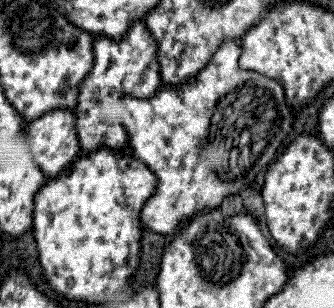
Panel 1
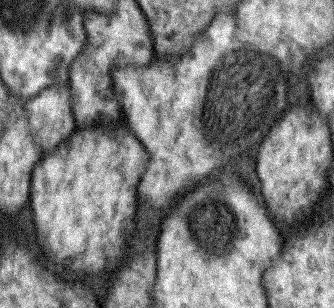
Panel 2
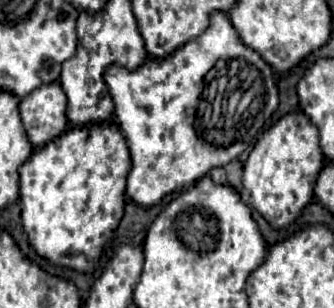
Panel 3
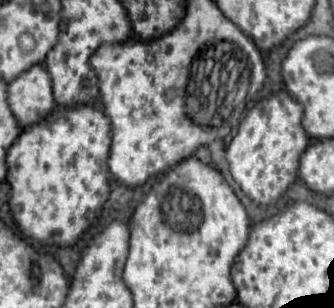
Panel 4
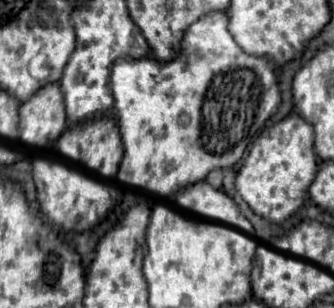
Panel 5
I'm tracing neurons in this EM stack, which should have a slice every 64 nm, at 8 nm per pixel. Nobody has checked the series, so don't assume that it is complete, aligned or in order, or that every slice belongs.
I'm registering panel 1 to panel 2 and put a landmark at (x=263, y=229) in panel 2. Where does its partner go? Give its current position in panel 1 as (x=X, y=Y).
(x=267, y=253)

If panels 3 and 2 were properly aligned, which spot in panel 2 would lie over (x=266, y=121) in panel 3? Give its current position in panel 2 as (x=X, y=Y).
(x=276, y=109)

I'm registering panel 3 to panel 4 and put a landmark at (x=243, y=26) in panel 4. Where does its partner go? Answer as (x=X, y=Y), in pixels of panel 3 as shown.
(x=259, y=40)

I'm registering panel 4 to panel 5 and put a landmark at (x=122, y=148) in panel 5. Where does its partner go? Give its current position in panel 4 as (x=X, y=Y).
(x=110, y=126)

